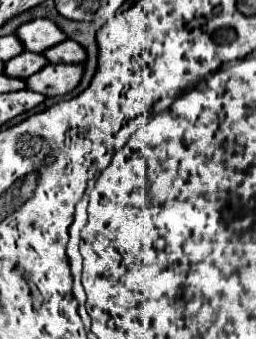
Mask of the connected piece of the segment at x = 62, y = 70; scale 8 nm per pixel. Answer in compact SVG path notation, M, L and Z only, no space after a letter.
M47 65L47 69L41 69L25 79L27 89L43 93L47 97L65 95L73 87L77 87L83 73L83 65Z

